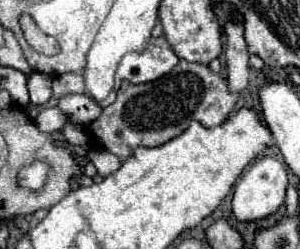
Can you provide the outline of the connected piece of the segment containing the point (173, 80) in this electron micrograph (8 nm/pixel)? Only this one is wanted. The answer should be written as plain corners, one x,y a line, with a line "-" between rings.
179,61
171,73
157,81
143,85
123,81
117,91
115,103
105,107
101,115
87,125
87,131
93,139
97,139
97,145
101,149
111,151
123,161
131,155
133,149
141,145
157,147
181,135
193,119
197,119
205,127
223,123
223,119
227,119
227,115
235,111
237,99
239,93
229,91
227,81
207,65

